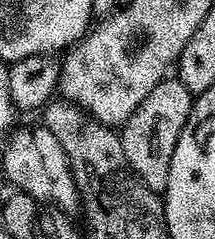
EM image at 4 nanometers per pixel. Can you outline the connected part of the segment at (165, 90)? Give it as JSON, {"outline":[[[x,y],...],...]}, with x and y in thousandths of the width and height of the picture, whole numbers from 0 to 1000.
{"outline":[[[819,331],[740,343],[628,448],[628,464],[558,527],[572,649],[591,649],[591,682],[619,703],[619,728],[712,808],[763,812],[777,782],[777,732],[795,732],[795,649],[814,649],[814,598],[833,598],[833,565],[870,515],[898,460],[907,406]]]}

